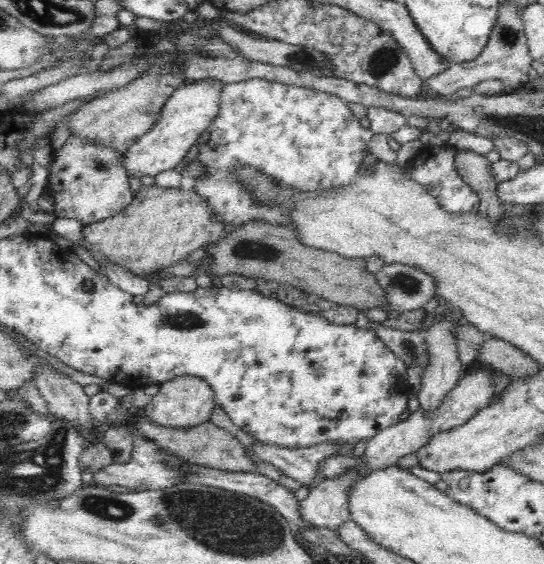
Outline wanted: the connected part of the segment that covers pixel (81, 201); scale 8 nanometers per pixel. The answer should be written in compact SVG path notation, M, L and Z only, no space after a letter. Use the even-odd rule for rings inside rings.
M73 133L67 141L55 150L49 166L48 185L53 197L54 214L59 218L80 220L84 225L90 225L104 218L120 213L131 201L134 193L129 187L129 177L121 164L121 151L111 145L103 145L93 137Z

